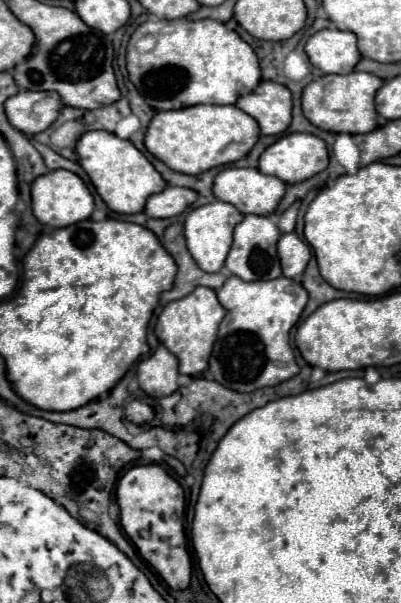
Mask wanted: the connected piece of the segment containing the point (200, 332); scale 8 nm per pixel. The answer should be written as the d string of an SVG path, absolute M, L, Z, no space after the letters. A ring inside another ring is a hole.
M206 286L194 288L188 296L168 302L162 310L162 314L156 320L154 332L158 340L178 358L180 362L180 374L188 376L200 376L208 368L208 358L212 352L212 346L216 342L218 326L224 318L226 310L216 298L216 292Z

